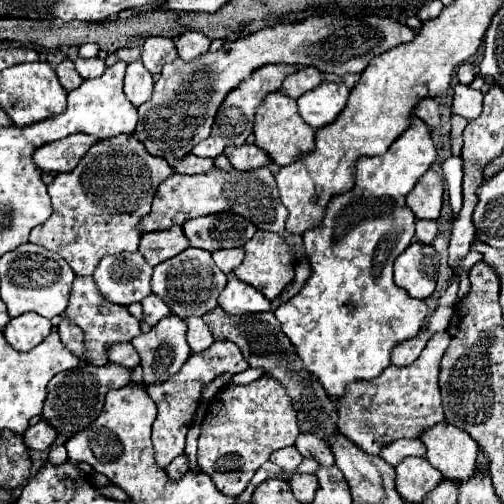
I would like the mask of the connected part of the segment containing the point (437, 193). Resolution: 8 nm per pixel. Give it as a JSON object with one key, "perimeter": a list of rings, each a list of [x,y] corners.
{"perimeter":[[[428,170],[418,180],[414,190],[408,194],[406,206],[416,214],[416,218],[436,220],[442,208],[442,194],[444,194],[442,176],[434,170]]]}

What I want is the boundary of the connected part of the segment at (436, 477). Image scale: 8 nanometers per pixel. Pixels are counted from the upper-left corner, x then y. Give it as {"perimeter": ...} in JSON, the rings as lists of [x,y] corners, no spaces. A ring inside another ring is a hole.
{"perimeter":[[[408,456],[396,466],[396,490],[408,502],[422,502],[442,482],[442,474],[426,458]]]}

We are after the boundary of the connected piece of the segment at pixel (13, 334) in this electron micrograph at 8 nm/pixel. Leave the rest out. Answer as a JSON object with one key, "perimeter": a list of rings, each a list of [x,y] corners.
{"perimeter":[[[20,314],[6,324],[4,336],[14,350],[28,352],[50,334],[50,328],[50,320],[40,314]]]}

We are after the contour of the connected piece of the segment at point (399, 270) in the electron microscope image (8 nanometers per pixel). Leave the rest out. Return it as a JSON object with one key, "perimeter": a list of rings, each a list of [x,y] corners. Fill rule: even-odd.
{"perimeter":[[[414,242],[394,262],[394,282],[412,298],[426,300],[436,290],[438,254],[432,246]]]}

